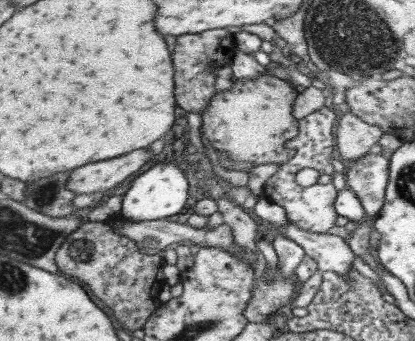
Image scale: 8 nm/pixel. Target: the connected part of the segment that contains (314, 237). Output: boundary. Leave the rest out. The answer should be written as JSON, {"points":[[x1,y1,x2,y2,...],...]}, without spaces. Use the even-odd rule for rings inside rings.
{"points":[[286,222,284,226,278,226,274,230,275,234,281,234,298,244,304,254,316,262,321,273,331,271,346,274,352,267,354,254,346,241,339,236,307,232,303,228,297,228,292,222]]}

